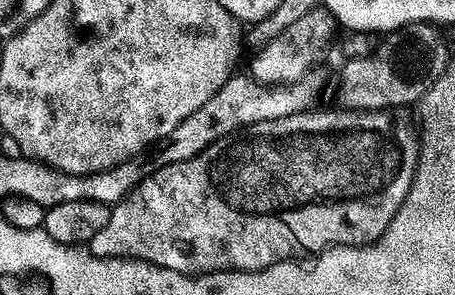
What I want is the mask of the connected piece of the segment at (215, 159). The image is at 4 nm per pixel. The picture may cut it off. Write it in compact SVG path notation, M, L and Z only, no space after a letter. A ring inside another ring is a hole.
M305 110L296 116L284 116L280 120L264 120L243 130L235 130L227 138L208 144L196 156L183 162L168 164L156 172L152 172L126 198L110 206L108 225L96 232L88 243L91 254L101 258L139 258L145 262L156 264L160 268L168 268L172 272L180 272L191 276L215 274L221 270L247 270L256 272L268 268L272 264L306 260L330 250L333 246L368 246L377 242L380 236L392 224L396 212L404 204L408 192L414 183L414 173L418 171L418 151L420 134L406 122L398 122L394 126L394 114L385 110Z

